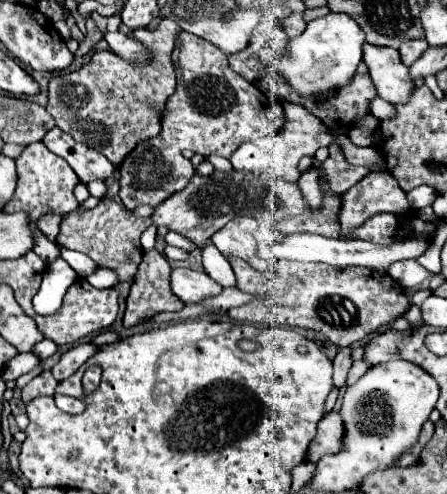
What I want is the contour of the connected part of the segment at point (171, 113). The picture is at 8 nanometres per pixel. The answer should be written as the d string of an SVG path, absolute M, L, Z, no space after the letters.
M179 32L171 60L177 72L177 90L167 100L163 130L155 140L147 140L147 144L135 148L119 166L119 198L127 210L137 208L139 204L157 206L187 186L189 172L183 176L183 170L185 166L189 168L189 160L183 158L183 150L229 158L243 142L277 134L283 128L281 104L235 74L227 64L227 56L213 44L207 44L189 32Z

